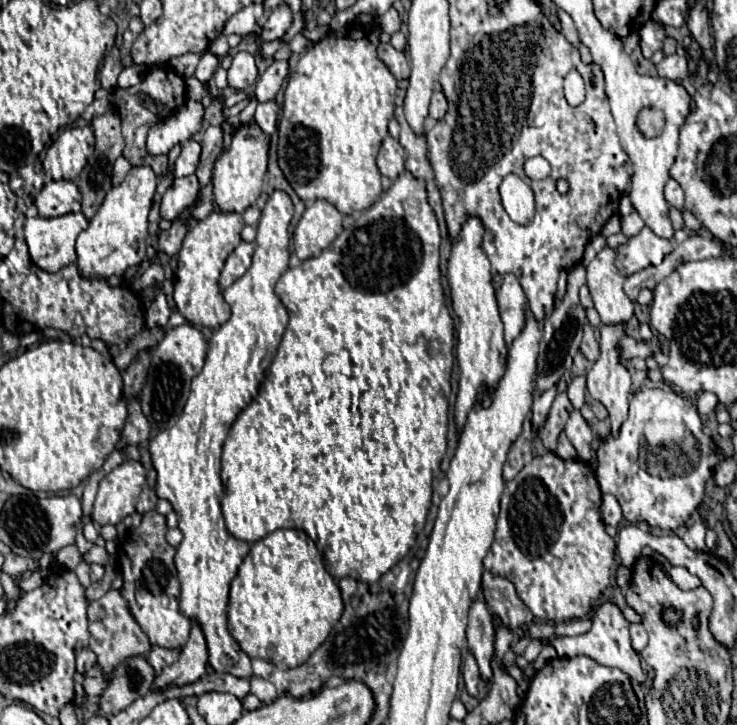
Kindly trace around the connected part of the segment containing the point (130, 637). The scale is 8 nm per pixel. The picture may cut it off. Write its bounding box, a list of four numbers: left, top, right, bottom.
[87,590,151,676]

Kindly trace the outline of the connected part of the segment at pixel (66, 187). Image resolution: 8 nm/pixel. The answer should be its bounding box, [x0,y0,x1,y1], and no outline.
[35,180,81,218]

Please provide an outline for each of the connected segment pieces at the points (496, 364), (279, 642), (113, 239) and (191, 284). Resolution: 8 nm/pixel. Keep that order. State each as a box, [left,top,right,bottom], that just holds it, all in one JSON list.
[[447,218,507,432],[227,530,343,668],[77,166,157,278],[175,212,245,328]]

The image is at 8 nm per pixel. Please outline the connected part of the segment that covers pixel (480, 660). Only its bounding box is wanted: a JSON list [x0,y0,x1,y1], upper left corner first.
[467,600,495,682]

